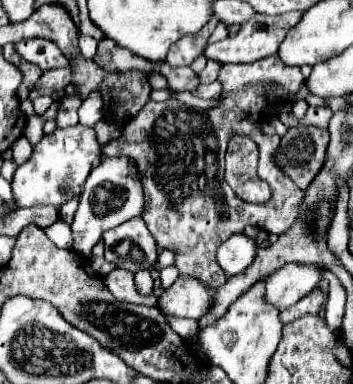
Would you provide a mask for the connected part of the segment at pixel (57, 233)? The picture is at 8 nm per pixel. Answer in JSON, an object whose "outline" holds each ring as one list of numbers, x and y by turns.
{"outline":[[58,220,54,226,44,228,46,236,60,248,72,248,72,234,70,234,70,226,62,220]]}

